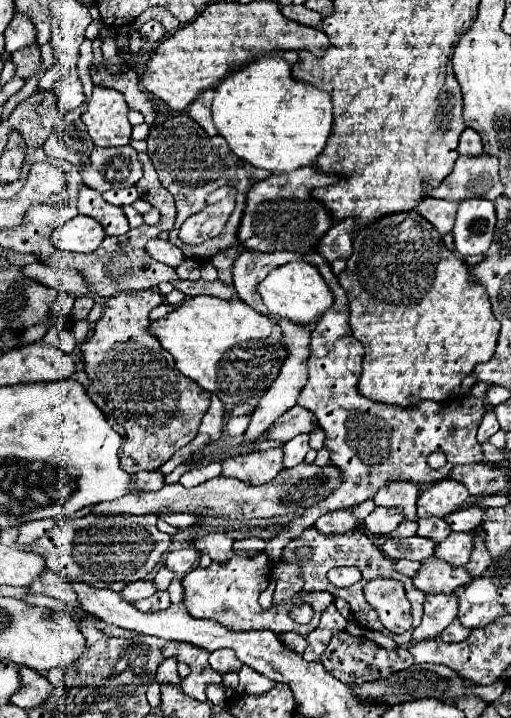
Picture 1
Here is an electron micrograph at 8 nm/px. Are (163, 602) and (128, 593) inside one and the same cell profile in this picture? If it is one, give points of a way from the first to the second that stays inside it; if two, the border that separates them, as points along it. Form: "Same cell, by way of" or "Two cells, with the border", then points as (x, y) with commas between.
Two cells, with the border (133, 604), (137, 603), (139, 600), (150, 598), (157, 591)

